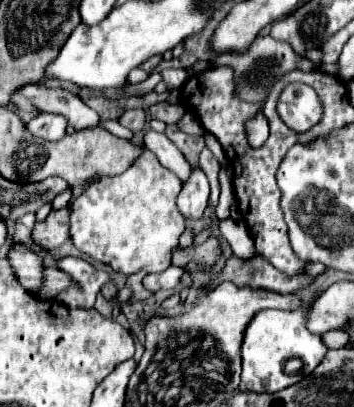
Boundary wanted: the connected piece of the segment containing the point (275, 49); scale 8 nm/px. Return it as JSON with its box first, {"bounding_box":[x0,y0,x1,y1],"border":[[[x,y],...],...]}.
{"bounding_box":[213,37,315,105],"border":[[[257,37],[251,47],[249,53],[245,55],[217,55],[213,59],[213,65],[229,65],[233,69],[233,73],[237,73],[237,97],[245,99],[249,103],[257,103],[261,105],[261,101],[265,101],[265,97],[269,97],[269,89],[273,87],[273,81],[277,81],[277,77],[283,77],[285,73],[293,71],[293,69],[301,69],[305,73],[309,73],[309,69],[315,69],[315,63],[309,59],[299,57],[287,43],[279,43],[273,37]]]}

